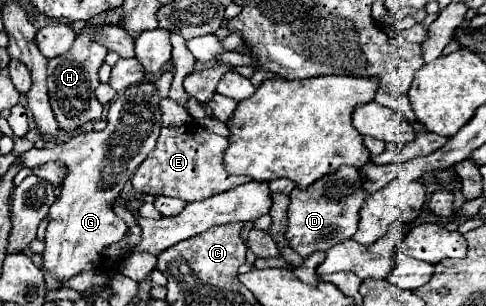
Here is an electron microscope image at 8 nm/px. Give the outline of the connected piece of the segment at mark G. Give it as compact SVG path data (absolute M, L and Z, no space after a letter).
M140 82L130 86L128 90L120 92L118 98L110 104L108 110L108 126L100 132L82 132L74 138L70 138L68 142L60 142L56 146L50 148L32 148L24 154L20 154L16 158L16 162L22 168L34 168L47 163L51 160L59 160L62 164L66 164L70 168L70 174L66 176L66 180L62 182L60 188L60 196L58 200L50 206L48 212L48 228L46 228L46 250L42 256L42 270L54 274L54 278L58 280L60 288L62 282L84 272L84 270L92 270L100 264L102 260L102 252L104 248L120 242L126 234L126 222L122 218L118 218L112 210L110 210L110 202L116 200L124 188L124 184L134 176L136 168L142 164L142 160L154 150L158 134L160 134L160 110L158 110L158 90L152 82Z

